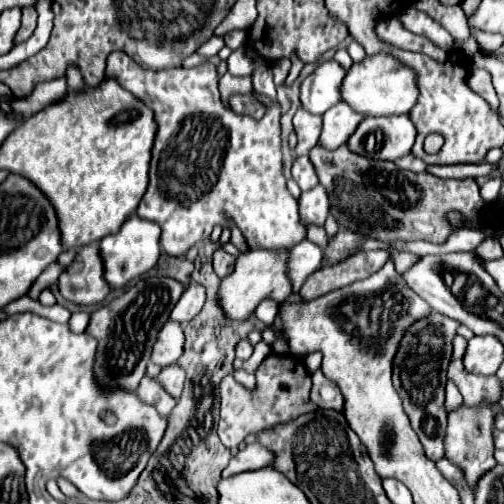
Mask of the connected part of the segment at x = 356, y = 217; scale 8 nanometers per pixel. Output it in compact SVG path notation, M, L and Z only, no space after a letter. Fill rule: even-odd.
M317 144L309 150L309 158L313 160L313 164L317 168L319 182L329 192L331 214L337 218L339 226L353 228L355 232L361 232L363 236L369 236L369 238L377 238L377 240L385 240L385 242L427 240L427 242L443 244L449 238L449 234L453 232L453 228L445 220L445 214L451 210L461 212L471 222L471 228L483 228L487 224L497 224L497 222L501 222L501 216L503 216L499 212L499 202L495 202L491 206L483 206L479 186L475 184L473 178L441 180L437 176L401 170L393 162L381 162L381 160L377 162L377 160L365 158L365 156L359 156L359 154L351 152L347 144L343 144L337 150L327 150L321 144Z

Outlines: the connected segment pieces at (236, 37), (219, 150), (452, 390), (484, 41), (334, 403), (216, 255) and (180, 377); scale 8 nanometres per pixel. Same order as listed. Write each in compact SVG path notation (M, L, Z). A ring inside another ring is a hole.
M233 30L233 32L227 32L225 34L225 44L231 48L231 50L237 50L239 46L243 46L247 42L247 30Z
M113 52L107 60L109 76L115 76L123 88L139 96L149 108L155 110L157 136L153 146L149 186L137 208L137 214L145 220L153 220L161 226L161 248L169 256L183 256L191 246L207 240L215 226L229 228L233 222L245 236L251 250L269 248L293 248L305 236L305 226L299 220L297 200L289 194L283 176L281 156L281 106L277 100L253 90L253 98L265 106L265 116L257 122L247 116L231 112L219 94L217 68L211 62L203 62L197 68L171 68L161 72L149 72L137 68L123 52Z
M450 380L445 385L445 409L447 413L457 410L463 403L463 398L457 387Z
M469 28L469 30L471 30L471 36L479 42L479 46L485 48L485 50L499 50L503 46L501 34L489 34L489 32L483 32L483 30L477 30L477 28Z
M321 370L313 372L311 379L312 388L310 399L312 402L317 404L319 408L333 408L333 410L337 410L337 412L343 412L345 398L343 398L341 390L337 388L337 384L331 382L331 380L327 380Z
M217 248L213 252L213 270L217 272L219 278L229 276L229 272L233 272L233 264L235 264L235 258L227 254L223 248Z
M171 364L171 366L165 366L161 370L161 374L157 376L157 380L161 380L161 384L165 386L165 390L173 396L173 398L181 398L181 392L183 392L183 382L185 382L185 370L177 364Z

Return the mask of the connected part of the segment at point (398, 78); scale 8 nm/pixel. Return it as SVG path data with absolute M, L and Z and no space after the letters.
M379 52L375 56L367 56L365 60L353 64L343 80L341 96L349 102L351 108L357 108L363 116L393 116L407 114L417 102L417 74L413 68L401 64L397 58Z

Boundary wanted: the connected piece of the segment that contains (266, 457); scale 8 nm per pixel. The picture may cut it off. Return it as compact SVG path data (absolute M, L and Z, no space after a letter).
M255 442L255 444L245 446L243 450L237 452L237 456L231 458L229 466L223 470L223 478L229 478L245 470L257 470L257 468L269 466L271 462L273 462L273 452Z

